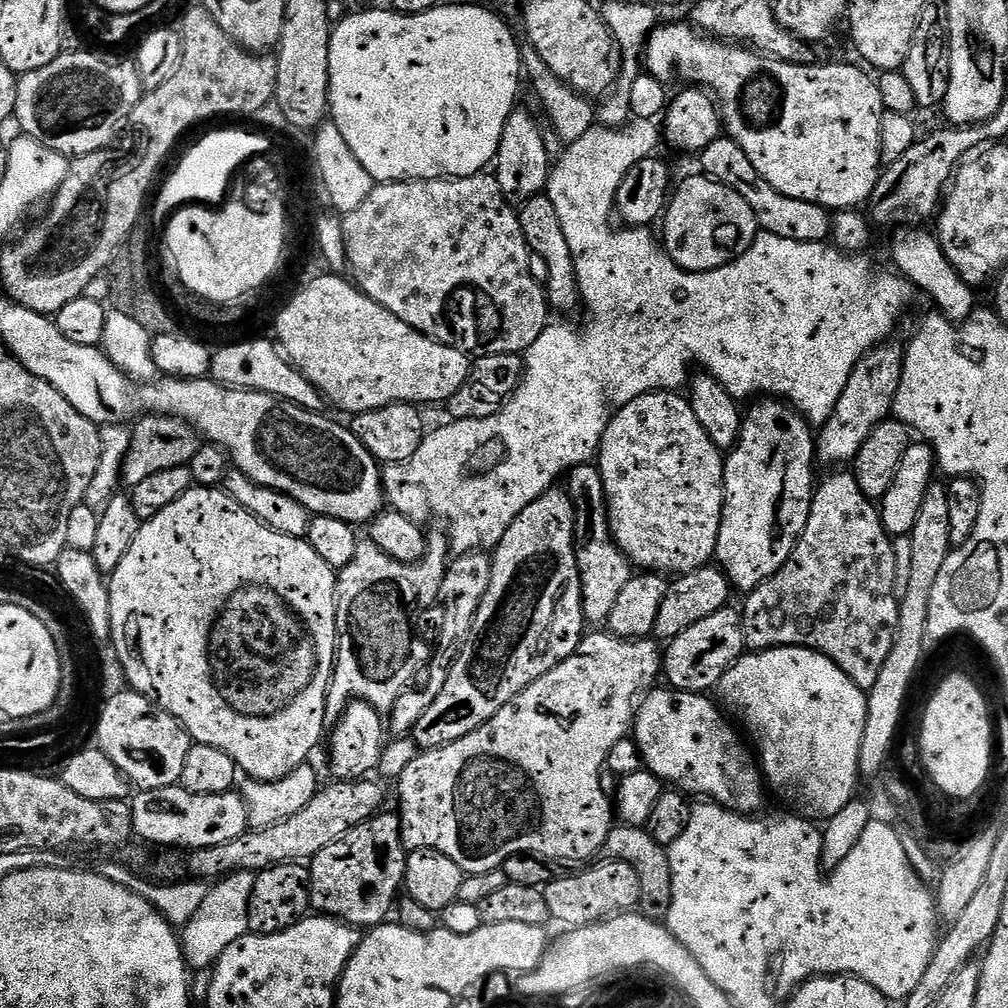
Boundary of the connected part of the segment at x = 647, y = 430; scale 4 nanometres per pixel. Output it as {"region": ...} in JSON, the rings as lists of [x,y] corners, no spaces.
{"region":[[[647,392],[634,398],[634,402],[619,405],[615,409],[614,415],[609,419],[606,430],[600,439],[598,467],[608,503],[608,528],[612,531],[612,541],[622,549],[633,566],[657,574],[669,574],[668,572],[683,574],[713,563],[724,509],[724,462],[725,457],[722,455],[722,450],[718,446],[714,446],[714,442],[710,442],[710,434],[706,434],[706,430],[702,430],[691,404],[683,395],[680,396],[676,392]]]}

